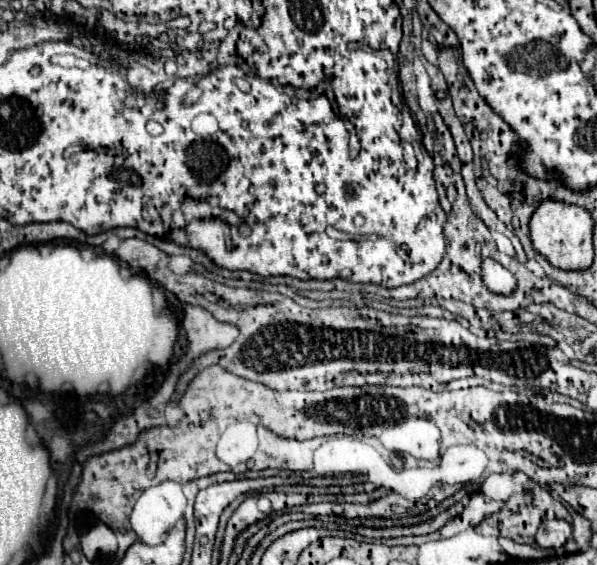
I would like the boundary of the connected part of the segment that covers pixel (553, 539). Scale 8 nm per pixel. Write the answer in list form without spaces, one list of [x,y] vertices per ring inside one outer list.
[[[550,519],[544,521],[536,533],[536,543],[544,549],[558,549],[562,547],[572,535],[572,525],[564,519]]]

